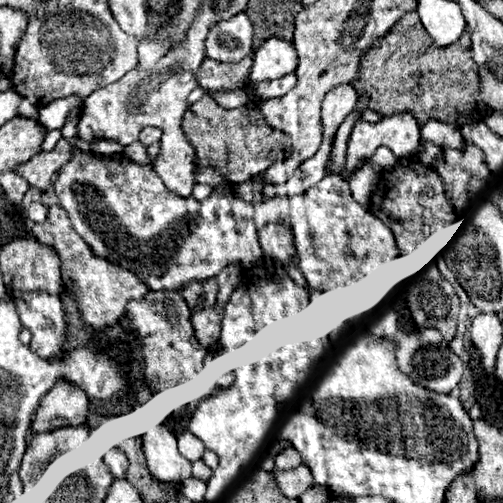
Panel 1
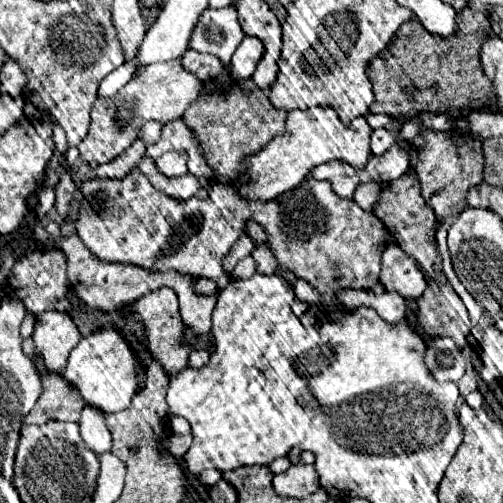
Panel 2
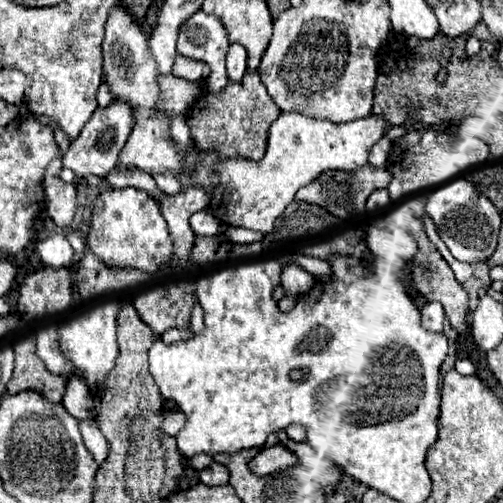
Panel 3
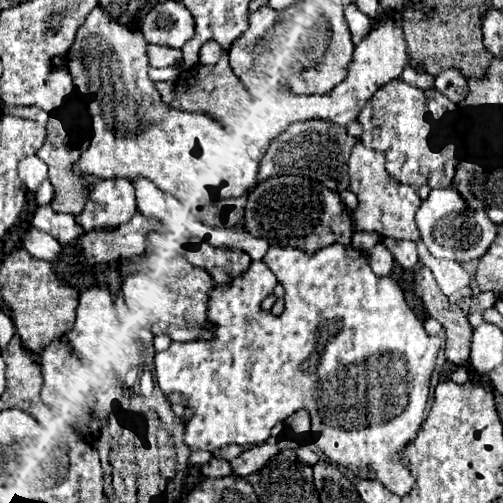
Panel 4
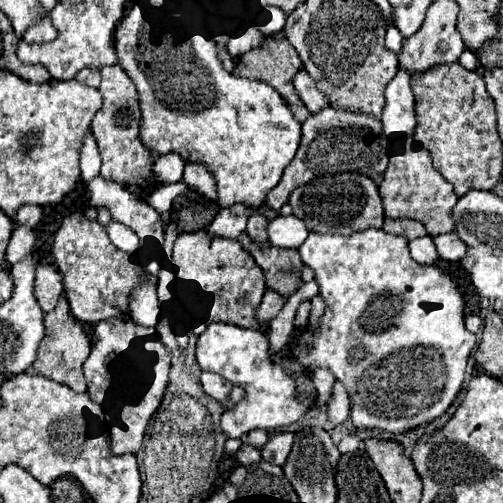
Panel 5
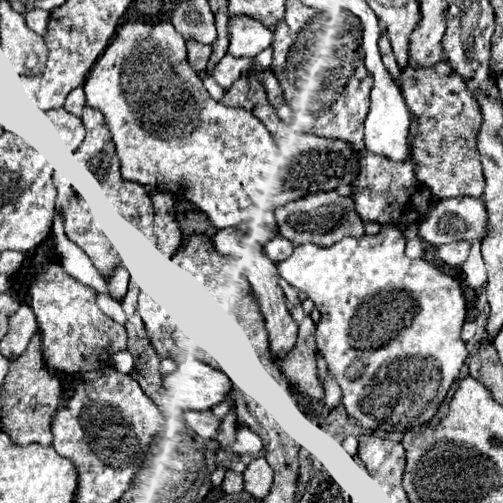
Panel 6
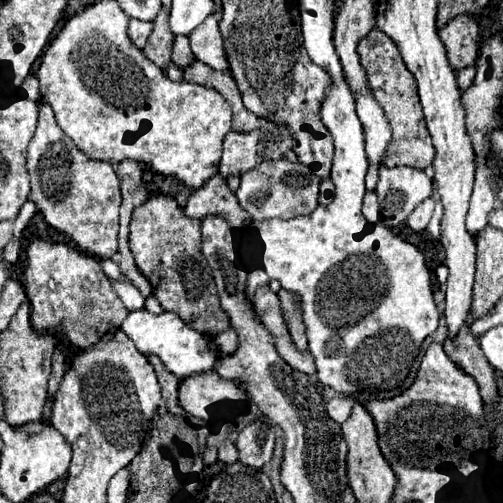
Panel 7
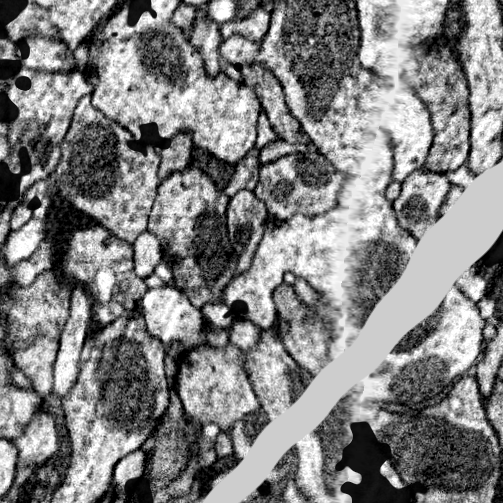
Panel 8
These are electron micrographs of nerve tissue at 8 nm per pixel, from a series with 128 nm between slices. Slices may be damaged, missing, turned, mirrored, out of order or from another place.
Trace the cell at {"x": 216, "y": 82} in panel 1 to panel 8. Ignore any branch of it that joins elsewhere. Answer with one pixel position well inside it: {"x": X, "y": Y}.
{"x": 183, "y": 17}

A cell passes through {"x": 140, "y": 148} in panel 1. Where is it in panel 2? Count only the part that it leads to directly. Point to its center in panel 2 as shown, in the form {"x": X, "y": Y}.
{"x": 186, "y": 187}

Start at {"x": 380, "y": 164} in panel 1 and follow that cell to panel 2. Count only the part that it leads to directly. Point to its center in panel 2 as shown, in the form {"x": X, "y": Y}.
{"x": 383, "y": 140}

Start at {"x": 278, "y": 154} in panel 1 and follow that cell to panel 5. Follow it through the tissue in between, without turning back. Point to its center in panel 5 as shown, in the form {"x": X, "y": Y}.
{"x": 276, "y": 63}

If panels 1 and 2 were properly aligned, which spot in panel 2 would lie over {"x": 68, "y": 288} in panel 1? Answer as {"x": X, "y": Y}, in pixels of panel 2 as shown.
{"x": 70, "y": 295}

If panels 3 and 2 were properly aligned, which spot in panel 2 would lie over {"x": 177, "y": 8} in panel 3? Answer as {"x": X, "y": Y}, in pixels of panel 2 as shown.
{"x": 183, "y": 4}

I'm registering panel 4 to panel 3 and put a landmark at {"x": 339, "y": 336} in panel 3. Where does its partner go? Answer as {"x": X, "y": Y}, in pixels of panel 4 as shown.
{"x": 336, "y": 332}

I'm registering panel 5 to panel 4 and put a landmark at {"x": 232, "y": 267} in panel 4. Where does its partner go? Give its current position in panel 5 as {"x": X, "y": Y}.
{"x": 272, "y": 255}

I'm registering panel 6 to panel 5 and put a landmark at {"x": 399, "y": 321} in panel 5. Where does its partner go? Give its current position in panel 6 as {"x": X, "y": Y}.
{"x": 391, "y": 333}

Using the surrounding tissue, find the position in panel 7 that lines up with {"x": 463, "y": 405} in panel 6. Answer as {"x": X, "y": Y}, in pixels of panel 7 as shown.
{"x": 437, "y": 372}

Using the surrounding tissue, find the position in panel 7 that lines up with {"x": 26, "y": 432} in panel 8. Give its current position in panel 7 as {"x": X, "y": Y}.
{"x": 18, "y": 458}

